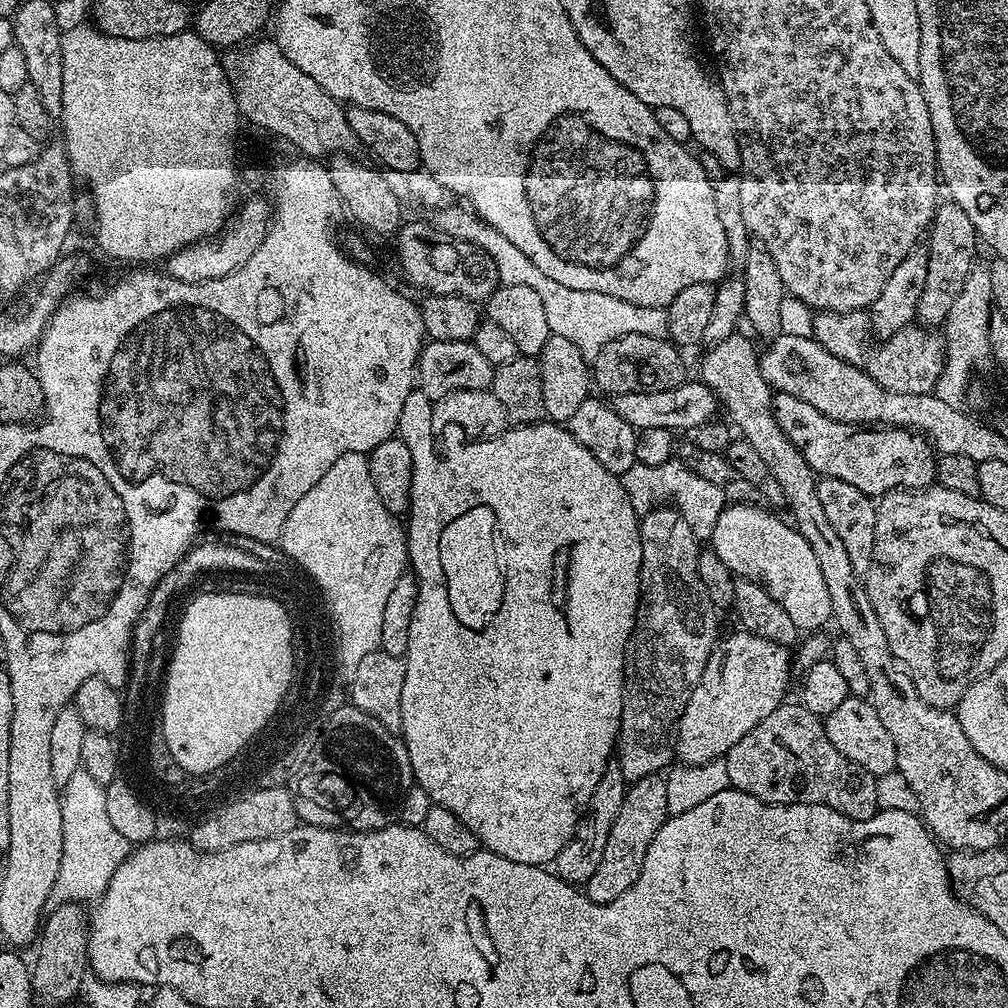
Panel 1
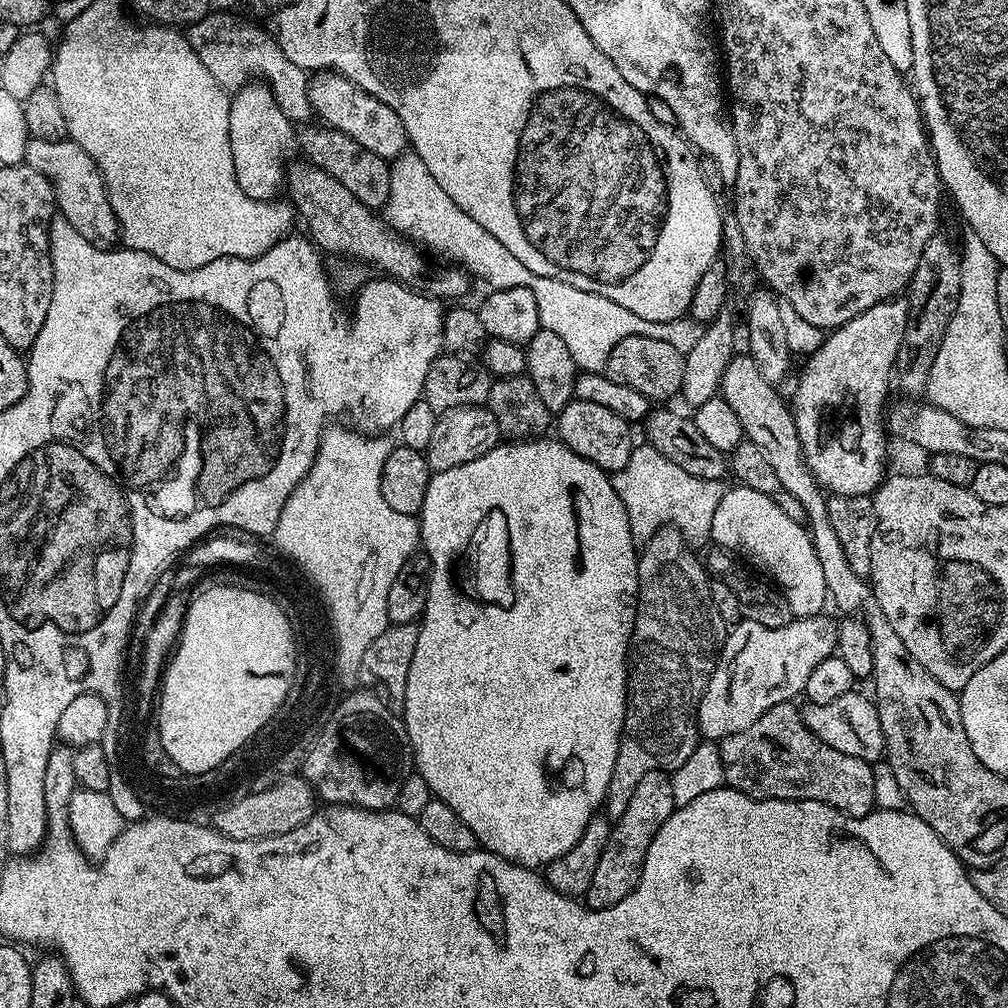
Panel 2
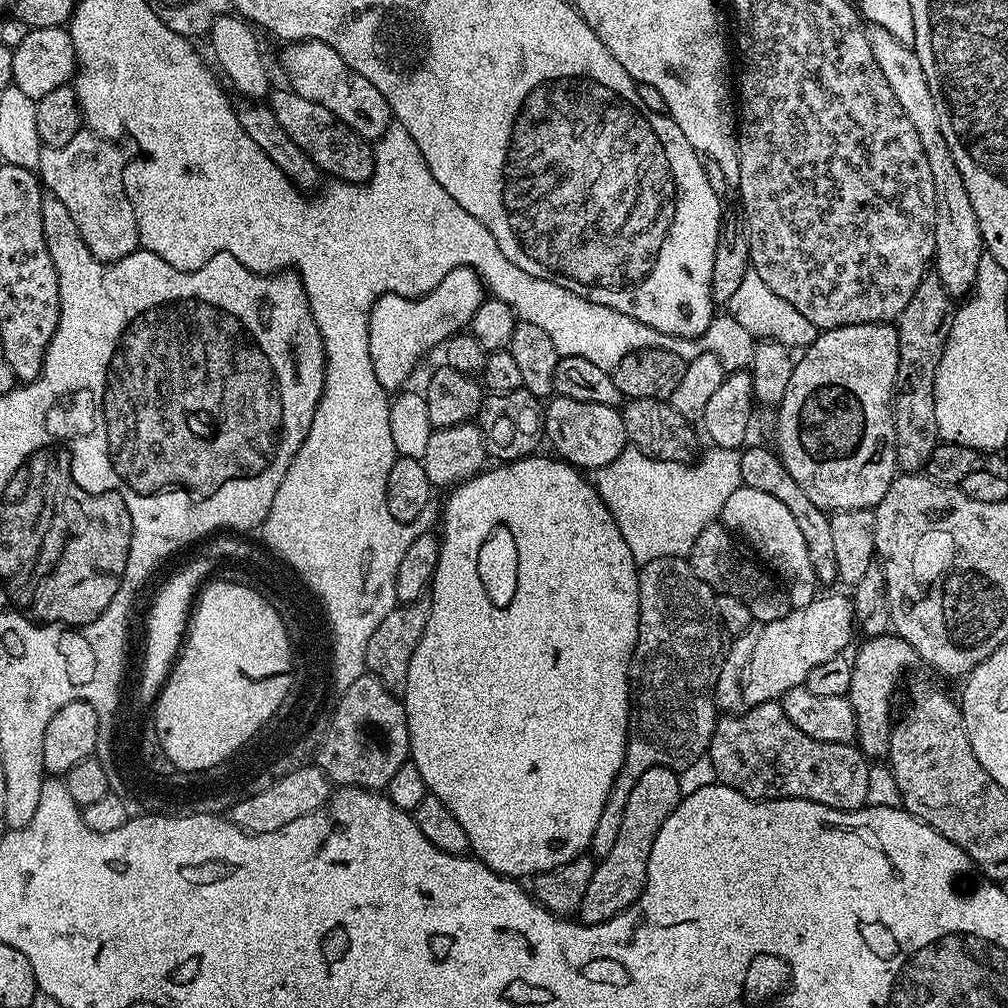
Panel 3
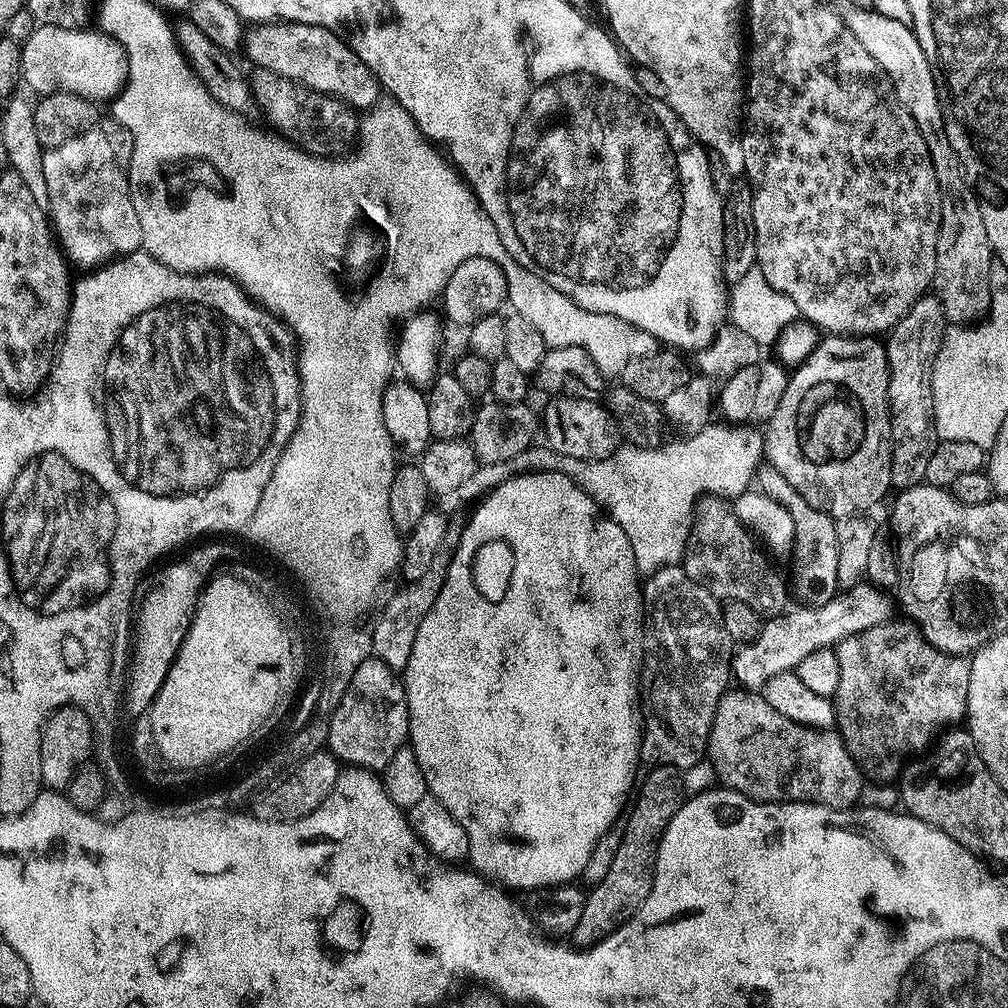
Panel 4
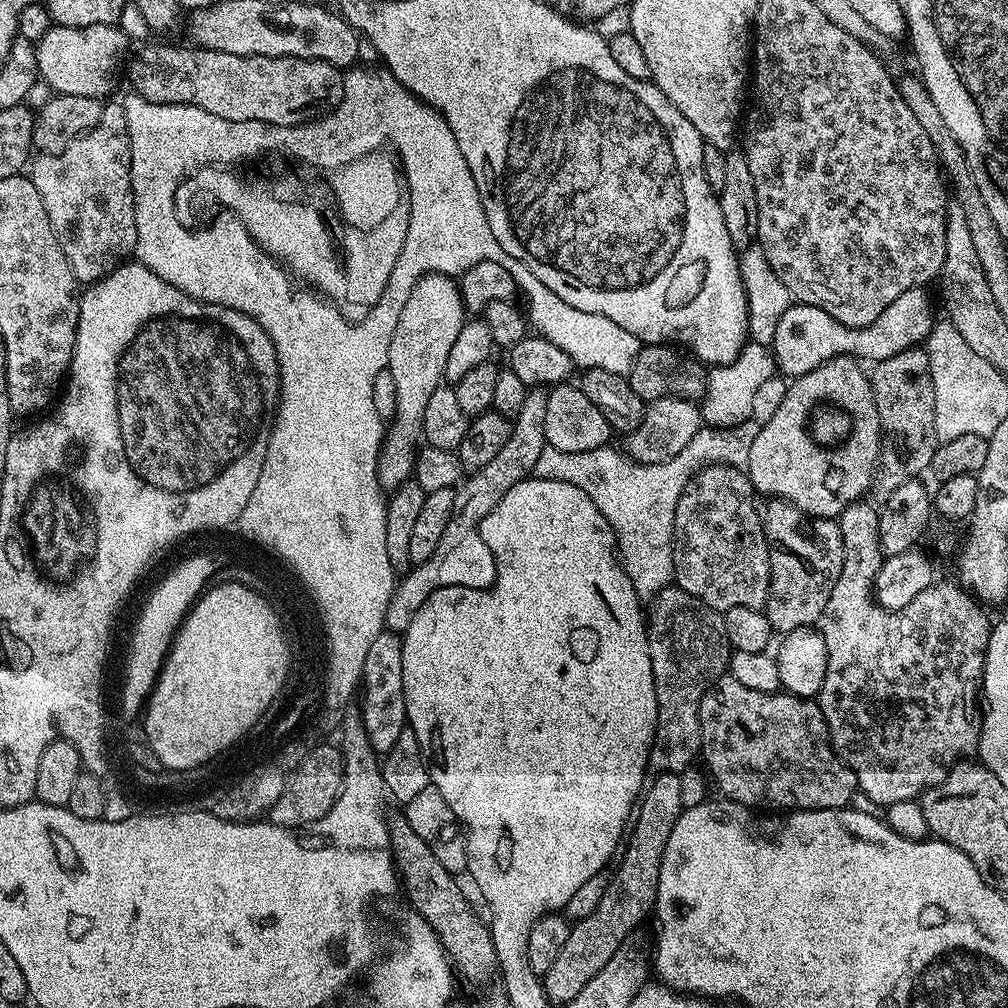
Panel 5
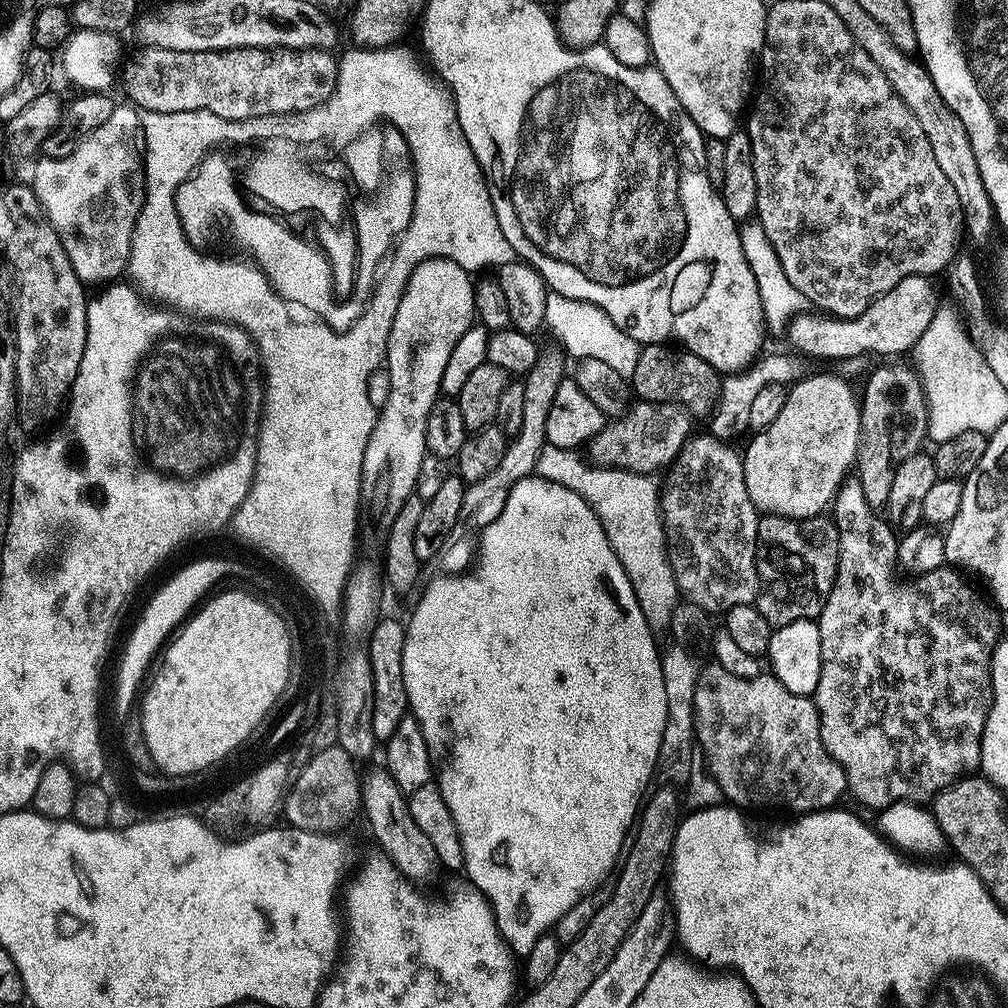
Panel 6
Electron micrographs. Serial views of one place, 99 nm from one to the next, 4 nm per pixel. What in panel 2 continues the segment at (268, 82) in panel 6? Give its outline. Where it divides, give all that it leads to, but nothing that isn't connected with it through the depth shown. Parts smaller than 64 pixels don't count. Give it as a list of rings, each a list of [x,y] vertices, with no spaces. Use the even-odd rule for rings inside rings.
[[[319,126],[320,128],[301,127],[298,132],[298,148],[314,166],[326,170],[330,178],[338,178],[358,202],[373,210],[383,209],[390,196],[390,164],[389,161],[378,158],[378,154],[370,154],[350,134],[342,134],[336,128]]]

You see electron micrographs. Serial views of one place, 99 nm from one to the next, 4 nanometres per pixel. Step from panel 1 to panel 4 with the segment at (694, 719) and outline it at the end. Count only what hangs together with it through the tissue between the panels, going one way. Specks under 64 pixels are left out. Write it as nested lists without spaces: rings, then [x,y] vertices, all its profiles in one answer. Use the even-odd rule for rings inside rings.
[[[861,582],[853,588],[843,589],[830,602],[813,608],[796,606],[783,614],[765,619],[753,644],[745,644],[735,653],[734,676],[745,689],[756,690],[768,677],[793,671],[806,654],[816,648],[832,648],[845,636],[889,623],[893,619],[892,600],[883,587],[871,582]]]

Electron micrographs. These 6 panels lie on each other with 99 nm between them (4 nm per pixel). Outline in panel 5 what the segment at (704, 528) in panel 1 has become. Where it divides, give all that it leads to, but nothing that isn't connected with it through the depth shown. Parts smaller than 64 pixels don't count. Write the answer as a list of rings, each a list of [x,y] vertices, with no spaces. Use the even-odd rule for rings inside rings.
[[[748,419],[732,428],[701,427],[700,432],[694,434],[690,442],[686,442],[686,450],[682,450],[682,454],[657,464],[640,464],[632,459],[627,451],[620,449],[619,452],[618,449],[612,448],[613,446],[581,452],[567,452],[546,446],[534,465],[532,476],[537,480],[570,482],[570,486],[578,486],[578,490],[583,490],[589,496],[590,502],[594,502],[594,506],[602,510],[606,522],[610,522],[612,532],[616,536],[620,563],[624,565],[624,573],[630,578],[636,596],[641,602],[651,602],[674,580],[672,550],[676,531],[676,507],[684,487],[707,464],[730,464],[733,468],[743,469],[750,458],[750,446],[754,446],[754,438],[758,438],[759,429],[760,425],[753,419]]]

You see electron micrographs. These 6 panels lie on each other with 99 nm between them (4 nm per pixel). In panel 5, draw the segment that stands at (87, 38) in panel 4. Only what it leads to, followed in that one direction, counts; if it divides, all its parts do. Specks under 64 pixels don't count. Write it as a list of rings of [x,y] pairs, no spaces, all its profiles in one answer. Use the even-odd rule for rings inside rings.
[[[53,25],[36,44],[37,73],[57,95],[105,99],[114,86],[129,35],[117,25],[85,29]]]

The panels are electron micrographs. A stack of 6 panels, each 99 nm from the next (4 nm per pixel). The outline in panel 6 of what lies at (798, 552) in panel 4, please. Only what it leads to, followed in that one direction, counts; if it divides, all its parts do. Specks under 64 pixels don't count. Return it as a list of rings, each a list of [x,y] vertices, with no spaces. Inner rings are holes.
[[[767,514],[760,516],[760,529],[758,530],[758,555],[756,558],[756,578],[758,581],[758,591],[756,593],[756,608],[766,618],[766,622],[772,625],[773,629],[786,626],[790,622],[799,620],[816,620],[826,606],[826,598],[830,590],[836,585],[836,567],[840,561],[840,530],[831,519],[824,520],[823,515],[813,516],[810,520],[791,520],[785,516],[769,516]]]

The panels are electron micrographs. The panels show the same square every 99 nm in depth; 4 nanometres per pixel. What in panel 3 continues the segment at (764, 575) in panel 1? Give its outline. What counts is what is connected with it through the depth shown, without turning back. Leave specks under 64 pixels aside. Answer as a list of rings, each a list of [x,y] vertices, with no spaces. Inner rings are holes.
[[[741,486],[734,490],[734,494],[730,494],[730,498],[726,498],[726,506],[722,506],[719,519],[729,532],[741,537],[744,535],[749,540],[753,548],[751,551],[761,561],[769,560],[773,564],[771,567],[784,591],[788,593],[788,600],[793,608],[810,606],[810,602],[818,595],[818,581],[810,562],[810,550],[806,550],[806,542],[790,510],[786,510],[786,506],[782,506],[782,502],[774,498],[774,494]]]

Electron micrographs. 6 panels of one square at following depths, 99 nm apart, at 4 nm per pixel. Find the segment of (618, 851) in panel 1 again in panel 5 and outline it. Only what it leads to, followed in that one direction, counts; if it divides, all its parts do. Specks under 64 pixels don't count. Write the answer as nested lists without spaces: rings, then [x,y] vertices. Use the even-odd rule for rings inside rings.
[[[672,770],[661,772],[664,772],[661,776],[656,776],[653,780],[651,777],[647,781],[639,797],[634,823],[627,833],[626,843],[619,857],[620,865],[617,866],[616,873],[613,871],[609,875],[606,894],[602,894],[598,906],[594,906],[588,916],[579,917],[571,925],[569,937],[563,943],[558,958],[555,958],[550,970],[542,976],[549,1005],[563,1006],[570,1002],[570,998],[574,998],[582,990],[582,986],[586,986],[586,982],[598,975],[625,947],[624,939],[643,922],[644,915],[653,911],[662,854],[666,850],[670,830],[674,830],[674,822],[682,811],[682,798],[678,798],[677,773]]]

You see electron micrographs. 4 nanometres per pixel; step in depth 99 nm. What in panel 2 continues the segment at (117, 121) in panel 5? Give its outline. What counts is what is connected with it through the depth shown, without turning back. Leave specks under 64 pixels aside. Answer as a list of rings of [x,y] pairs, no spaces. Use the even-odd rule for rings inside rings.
[[[29,139],[23,163],[38,170],[52,183],[56,193],[56,207],[59,215],[64,216],[86,242],[99,248],[111,248],[120,239],[120,223],[114,214],[114,206],[110,206],[108,191],[104,185],[104,176],[100,167],[94,162],[82,146],[70,139],[58,142],[42,142]]]

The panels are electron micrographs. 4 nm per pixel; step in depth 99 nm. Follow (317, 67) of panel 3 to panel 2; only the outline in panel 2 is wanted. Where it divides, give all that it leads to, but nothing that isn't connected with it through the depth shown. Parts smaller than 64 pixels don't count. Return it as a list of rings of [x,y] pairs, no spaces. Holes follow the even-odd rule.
[[[327,70],[318,72],[309,79],[308,92],[313,113],[320,115],[327,127],[350,134],[350,138],[354,138],[358,146],[370,150],[370,154],[378,154],[378,158],[391,162],[409,147],[408,132],[402,126],[402,118],[398,118],[386,102],[374,98],[374,94],[366,94],[366,90],[350,82],[350,78]]]

